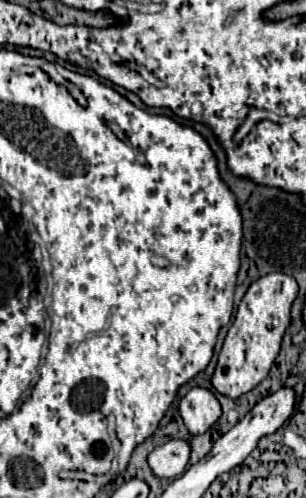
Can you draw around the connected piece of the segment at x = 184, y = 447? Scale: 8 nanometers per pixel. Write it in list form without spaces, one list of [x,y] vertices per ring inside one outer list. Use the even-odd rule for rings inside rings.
[[[172,439],[149,453],[149,467],[157,477],[179,477],[189,463],[191,448],[188,441]]]

